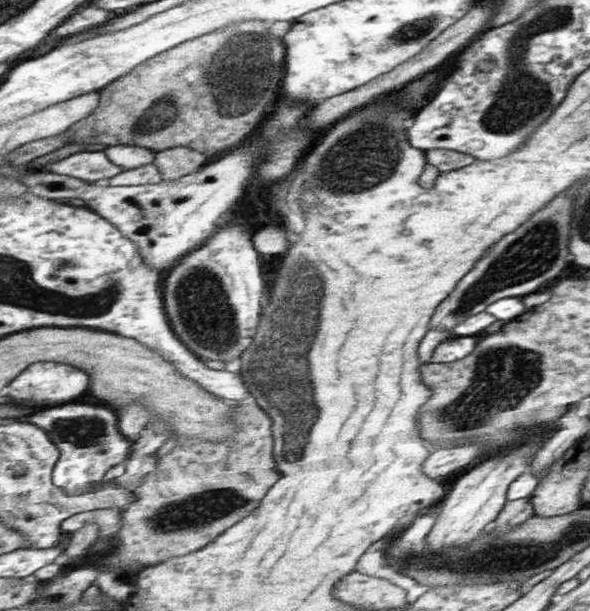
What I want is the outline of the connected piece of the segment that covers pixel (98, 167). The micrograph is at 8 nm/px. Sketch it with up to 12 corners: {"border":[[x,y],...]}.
{"border":[[104,151],[76,153],[44,169],[90,183],[124,171]]}

